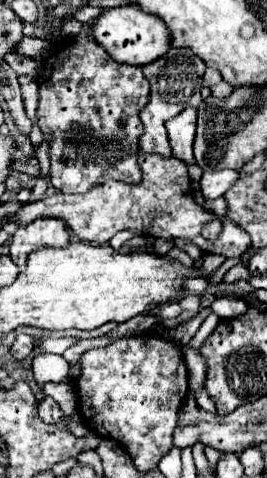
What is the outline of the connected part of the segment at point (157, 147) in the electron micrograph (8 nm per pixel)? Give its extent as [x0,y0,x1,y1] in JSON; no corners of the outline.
[140,49,206,157]

